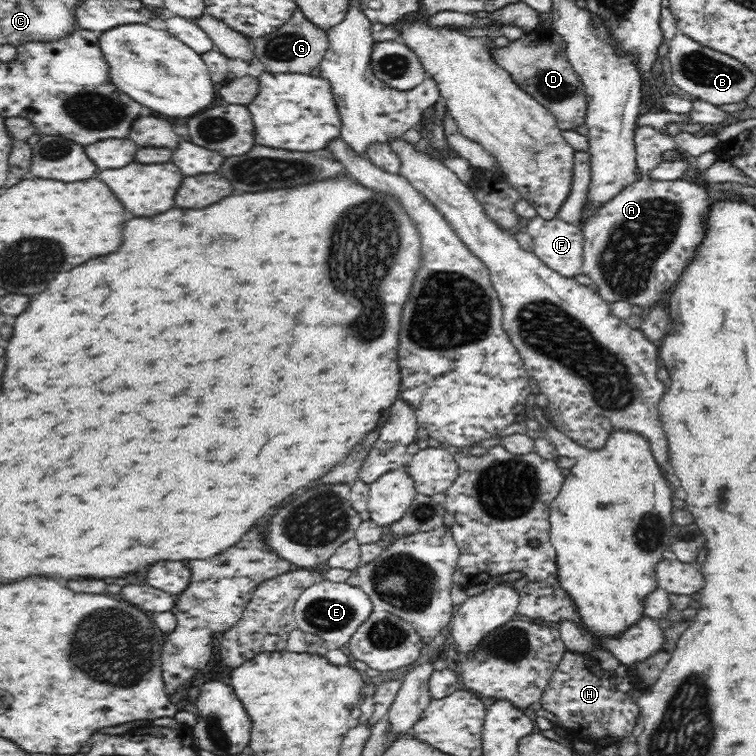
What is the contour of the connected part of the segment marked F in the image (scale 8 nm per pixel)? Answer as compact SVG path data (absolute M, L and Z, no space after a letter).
M535 216L523 222L523 230L531 236L532 252L538 255L538 258L549 266L552 270L558 272L566 278L575 278L583 274L583 248L585 245L585 236L578 224L570 224L558 218L546 220L540 216Z

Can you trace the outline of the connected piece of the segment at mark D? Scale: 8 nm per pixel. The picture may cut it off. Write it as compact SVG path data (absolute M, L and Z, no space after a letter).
M549 27L524 32L520 39L504 48L493 48L494 60L506 70L528 94L545 106L557 120L560 130L577 130L585 124L586 93L582 80L566 54L566 41Z

